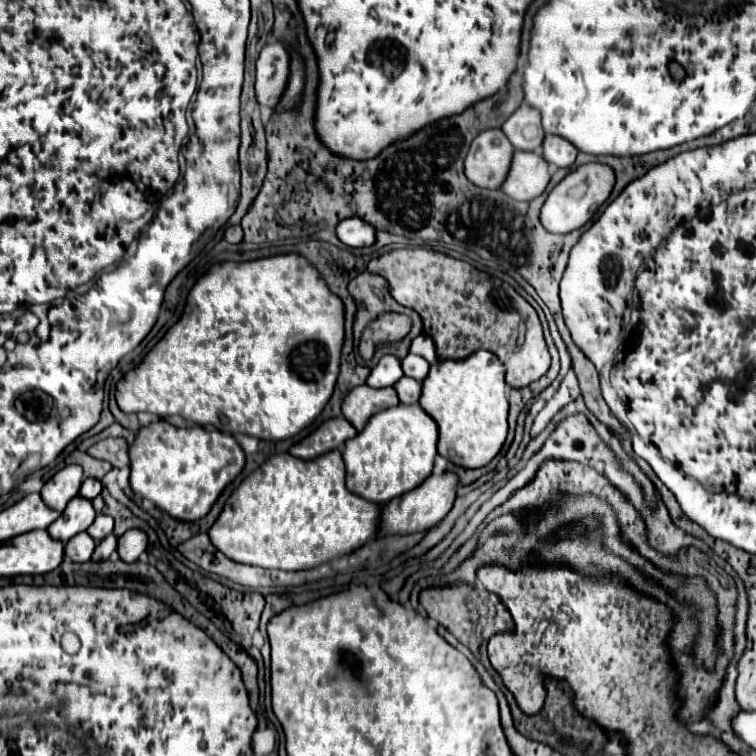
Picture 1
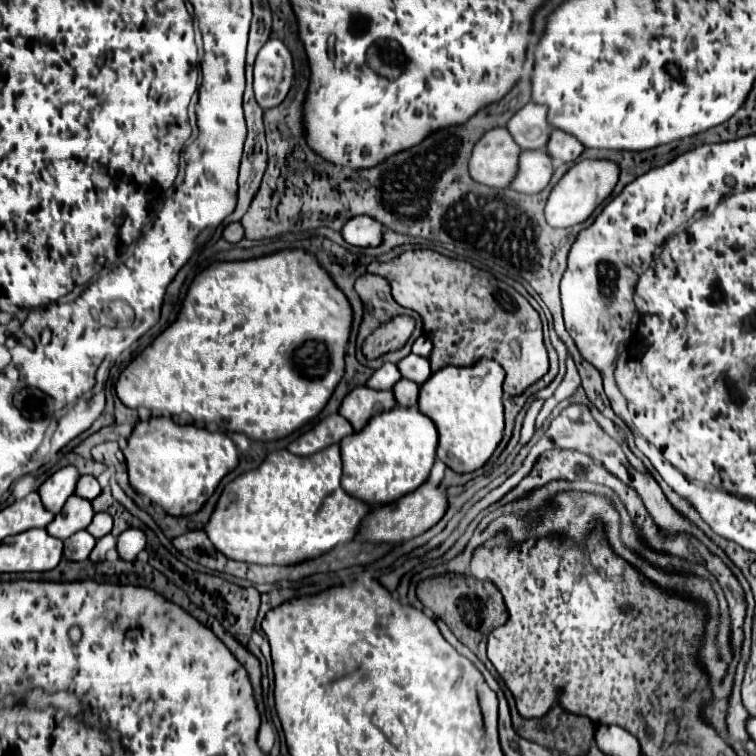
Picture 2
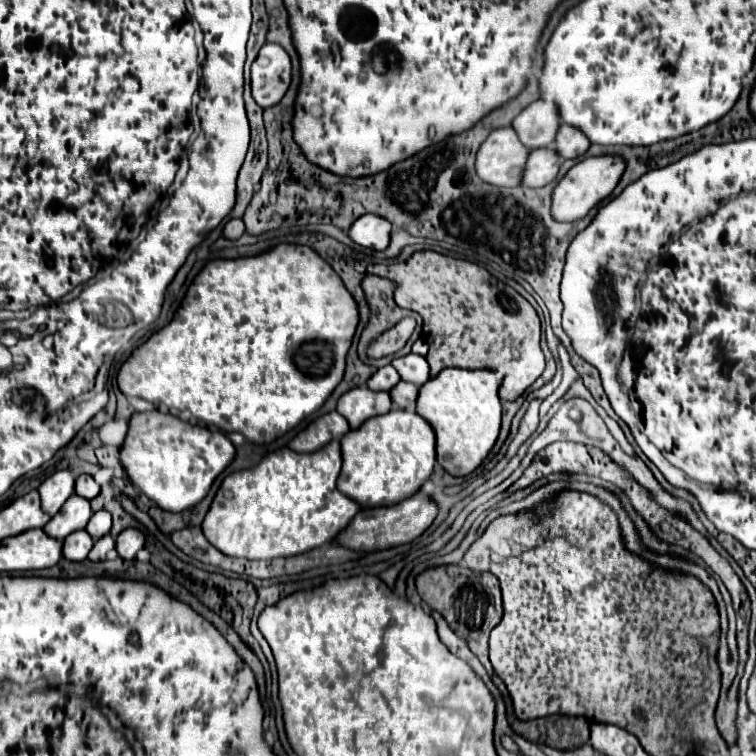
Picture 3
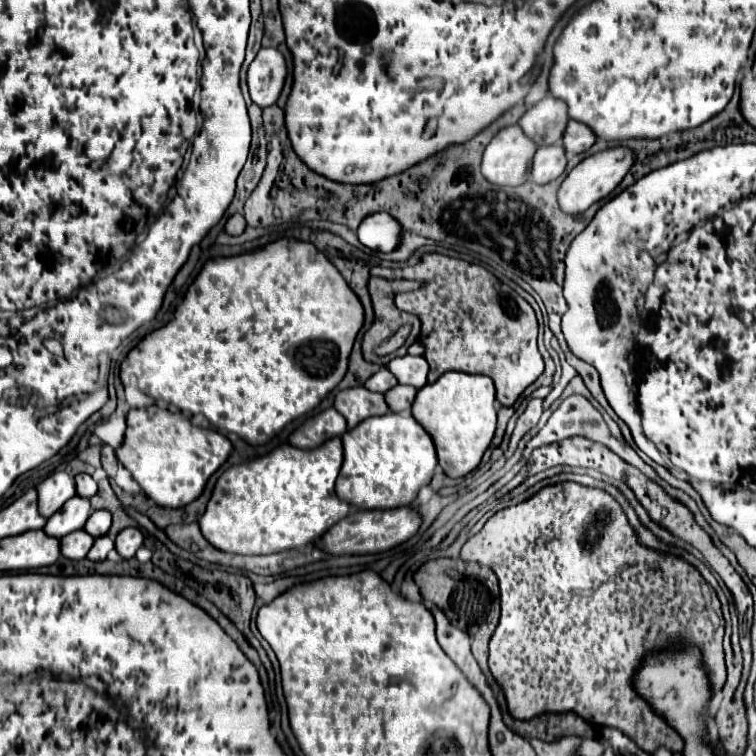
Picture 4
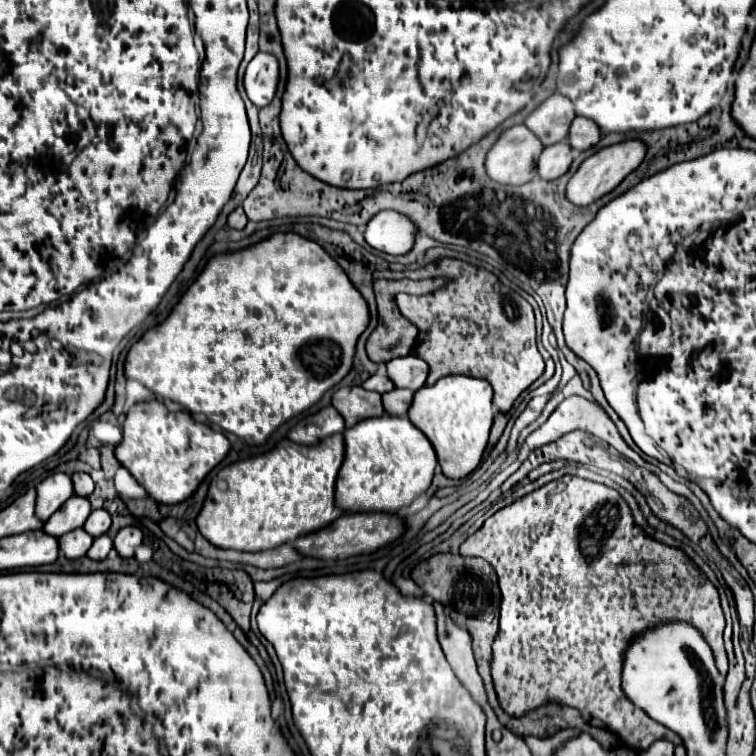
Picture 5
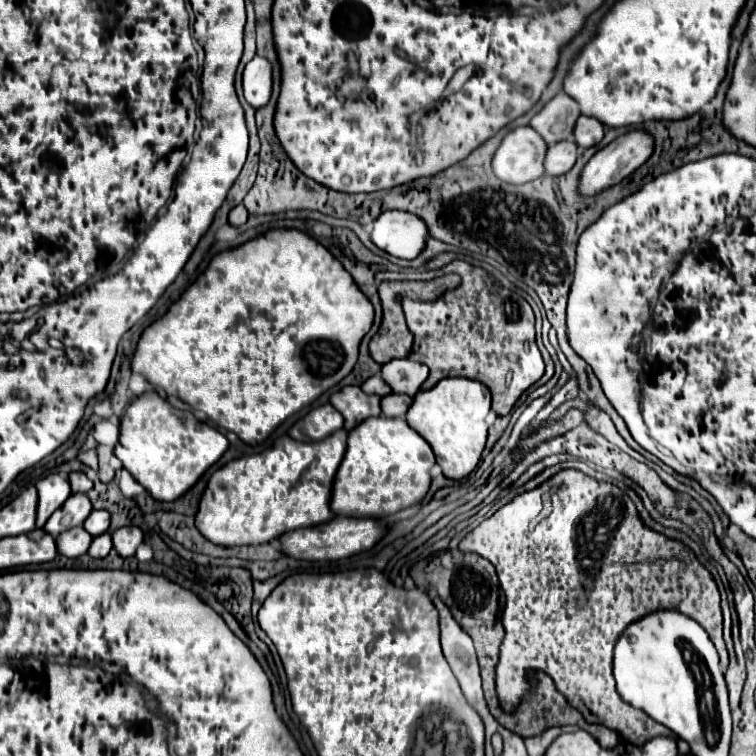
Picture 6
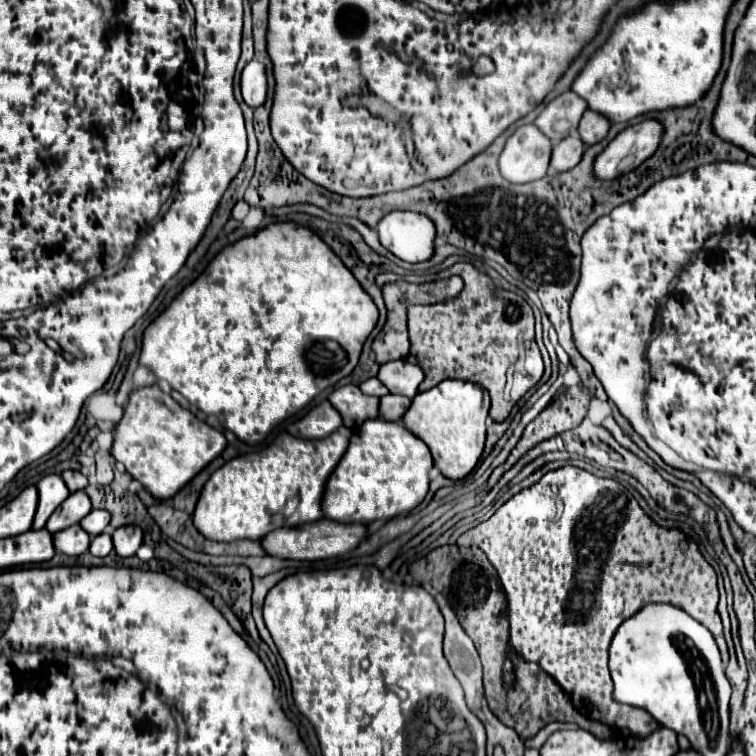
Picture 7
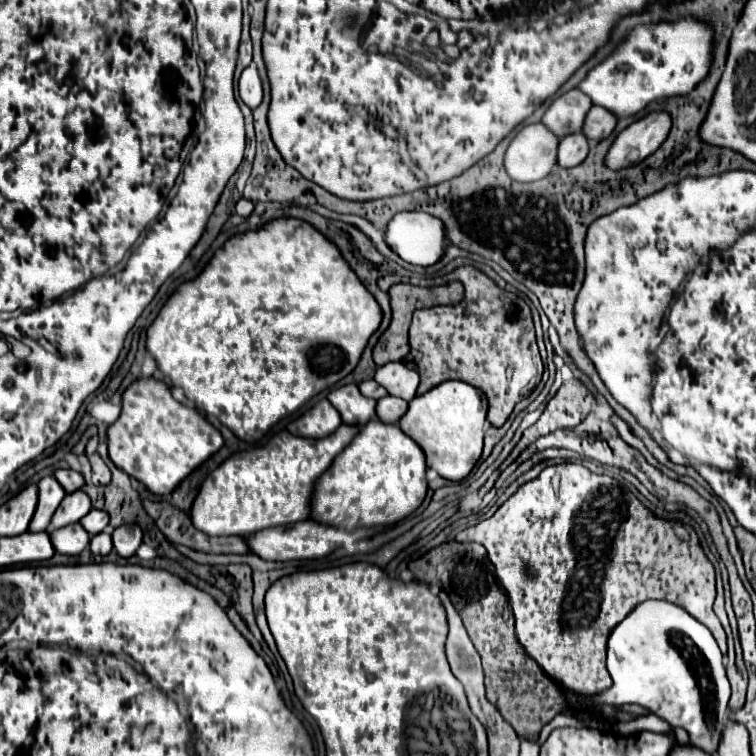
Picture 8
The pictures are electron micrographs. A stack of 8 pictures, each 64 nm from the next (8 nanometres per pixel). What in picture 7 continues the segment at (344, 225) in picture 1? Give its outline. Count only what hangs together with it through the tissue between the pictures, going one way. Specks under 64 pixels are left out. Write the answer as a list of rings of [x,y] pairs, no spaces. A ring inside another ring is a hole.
[[[390,212],[378,222],[380,244],[404,262],[424,262],[434,252],[432,220],[416,212]]]

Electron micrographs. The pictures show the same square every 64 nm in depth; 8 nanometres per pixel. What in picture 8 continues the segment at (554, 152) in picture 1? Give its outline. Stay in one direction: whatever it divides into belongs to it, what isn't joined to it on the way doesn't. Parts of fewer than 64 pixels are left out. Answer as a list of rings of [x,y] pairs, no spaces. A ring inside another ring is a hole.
[[[592,106],[590,112],[586,114],[582,132],[590,142],[600,142],[610,136],[614,126],[616,126],[616,118],[612,118],[608,110],[600,110],[600,106]]]

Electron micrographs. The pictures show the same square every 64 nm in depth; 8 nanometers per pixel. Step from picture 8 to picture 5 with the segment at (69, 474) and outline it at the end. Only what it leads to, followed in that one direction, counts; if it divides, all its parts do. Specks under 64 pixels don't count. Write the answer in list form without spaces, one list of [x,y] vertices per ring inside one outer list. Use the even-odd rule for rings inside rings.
[[[72,474],[72,482],[74,482],[74,492],[78,496],[90,496],[94,492],[94,482],[88,474]]]

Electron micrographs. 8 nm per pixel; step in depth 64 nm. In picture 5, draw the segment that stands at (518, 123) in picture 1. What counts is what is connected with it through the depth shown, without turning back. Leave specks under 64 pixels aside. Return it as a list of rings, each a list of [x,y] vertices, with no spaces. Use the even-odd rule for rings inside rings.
[[[552,94],[546,98],[526,120],[524,126],[538,136],[538,140],[544,146],[564,142],[568,136],[568,110],[570,110],[570,122],[576,116],[572,112],[572,102],[560,94]]]

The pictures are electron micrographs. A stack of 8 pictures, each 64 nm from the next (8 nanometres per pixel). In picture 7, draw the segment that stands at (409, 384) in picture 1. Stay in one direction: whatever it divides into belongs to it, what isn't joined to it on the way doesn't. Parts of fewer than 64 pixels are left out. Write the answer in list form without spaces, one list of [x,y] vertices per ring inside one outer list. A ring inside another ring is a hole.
[[[388,394],[384,398],[380,398],[380,414],[384,416],[384,420],[402,420],[404,412],[410,406],[410,398],[406,396],[396,396],[396,394]]]

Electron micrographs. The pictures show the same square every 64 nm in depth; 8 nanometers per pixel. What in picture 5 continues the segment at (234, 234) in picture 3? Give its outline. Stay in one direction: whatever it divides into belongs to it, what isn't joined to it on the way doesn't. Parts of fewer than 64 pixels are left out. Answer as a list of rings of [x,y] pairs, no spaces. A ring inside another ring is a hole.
[[[236,208],[230,216],[228,216],[228,226],[232,228],[232,230],[244,230],[244,226],[246,226],[246,214],[244,214],[244,210],[242,208]]]

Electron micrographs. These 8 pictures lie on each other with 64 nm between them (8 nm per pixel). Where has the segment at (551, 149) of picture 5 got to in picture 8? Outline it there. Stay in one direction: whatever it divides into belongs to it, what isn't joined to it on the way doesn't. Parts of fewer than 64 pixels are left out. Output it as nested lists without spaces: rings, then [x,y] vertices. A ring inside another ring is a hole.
[[[582,132],[570,134],[560,140],[558,144],[558,166],[560,168],[574,168],[578,166],[588,154],[588,140]]]

